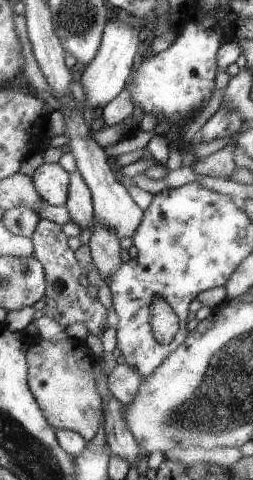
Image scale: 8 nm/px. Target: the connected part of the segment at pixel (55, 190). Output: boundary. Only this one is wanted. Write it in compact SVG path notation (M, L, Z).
M45 163L34 178L41 196L50 205L64 206L69 203L72 176L62 164Z

